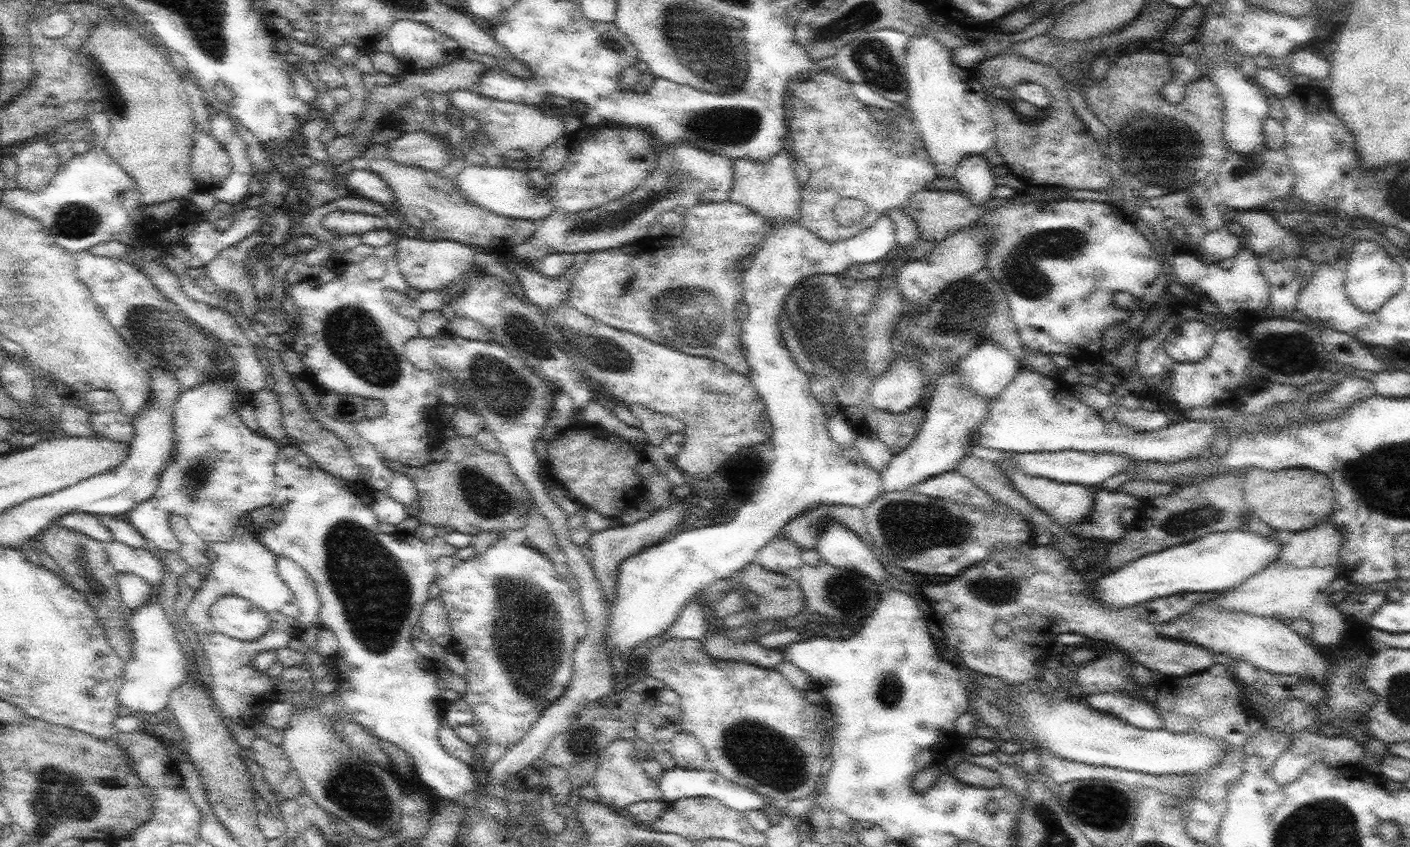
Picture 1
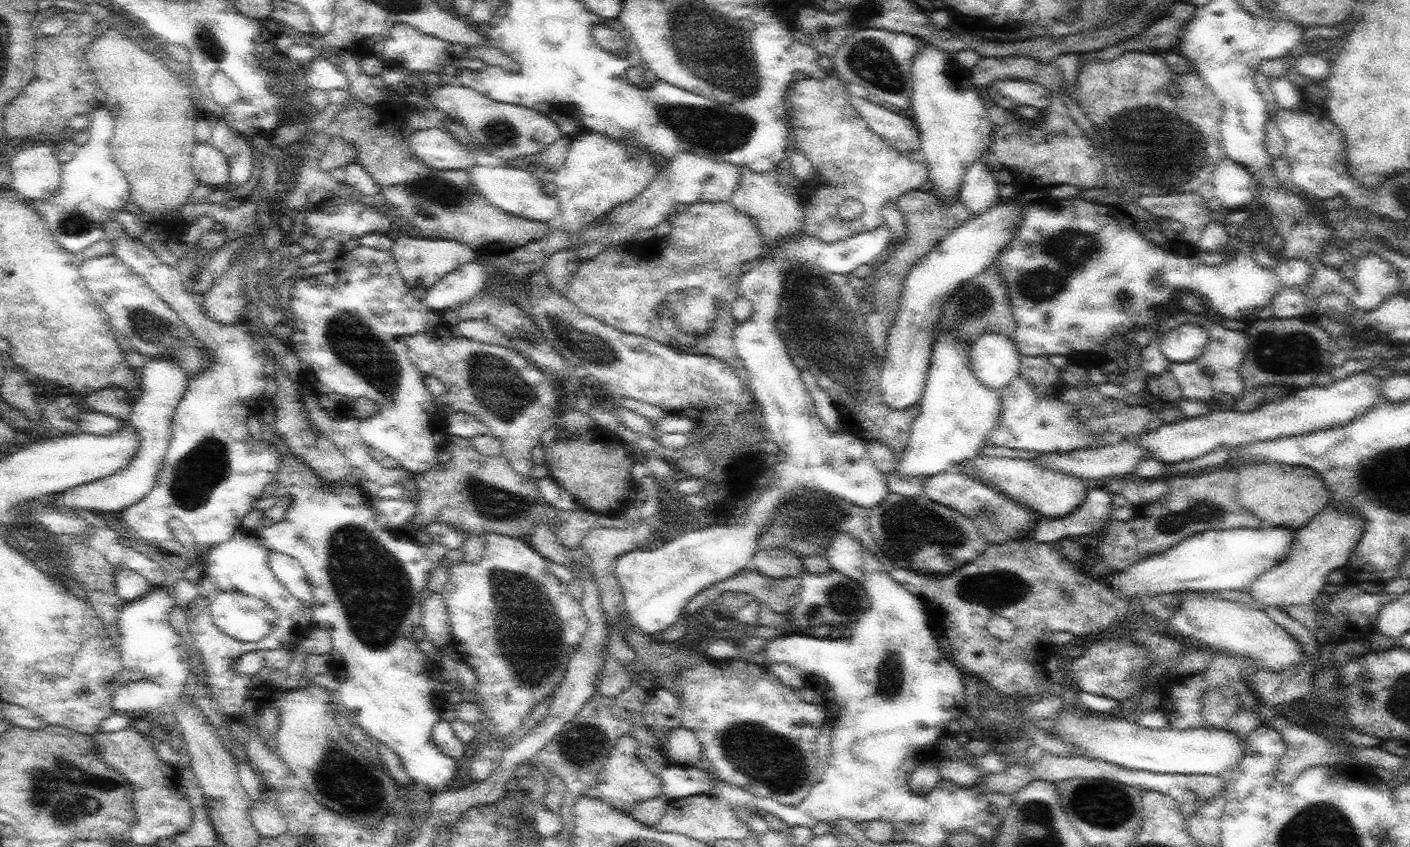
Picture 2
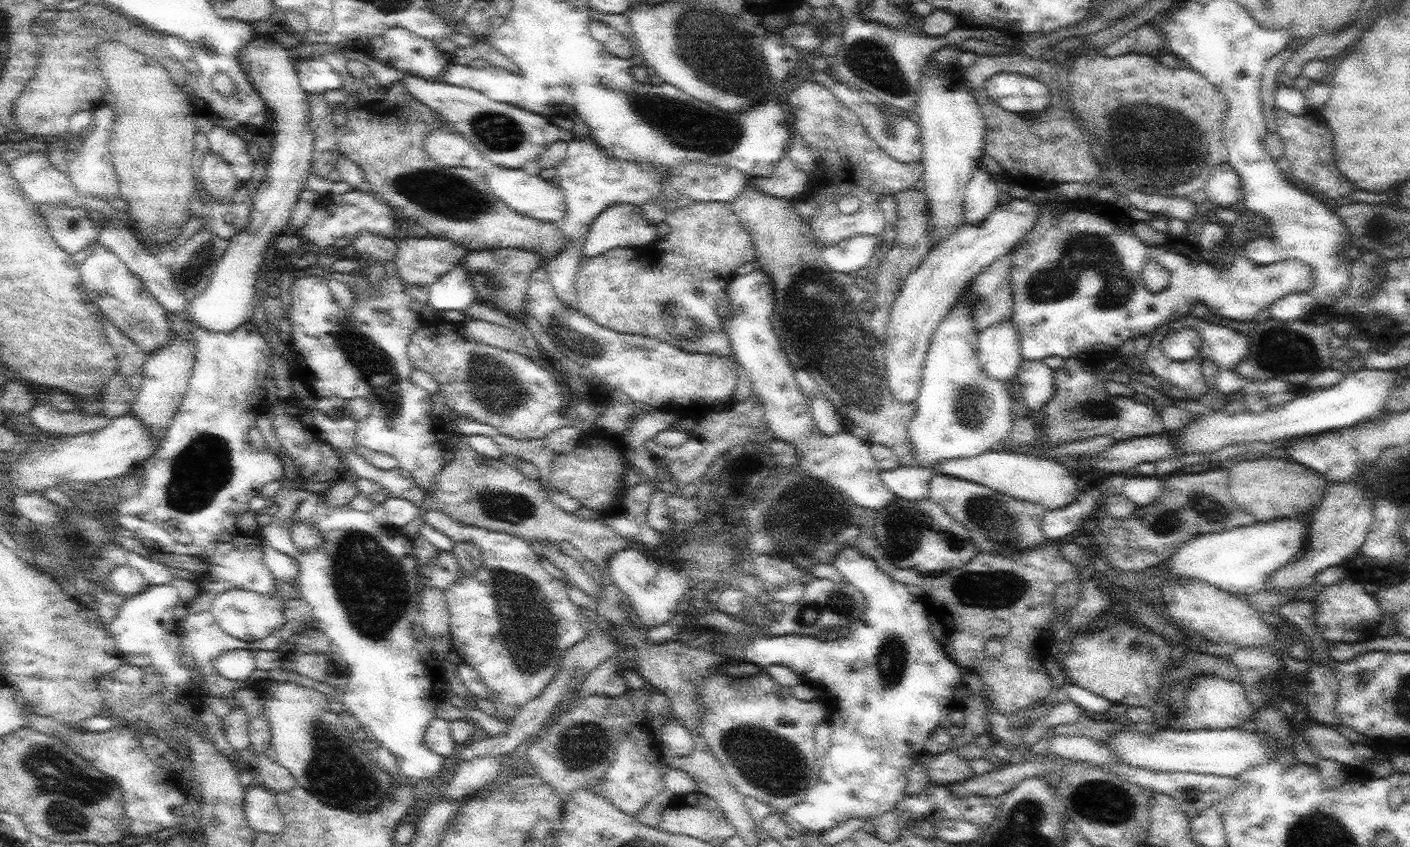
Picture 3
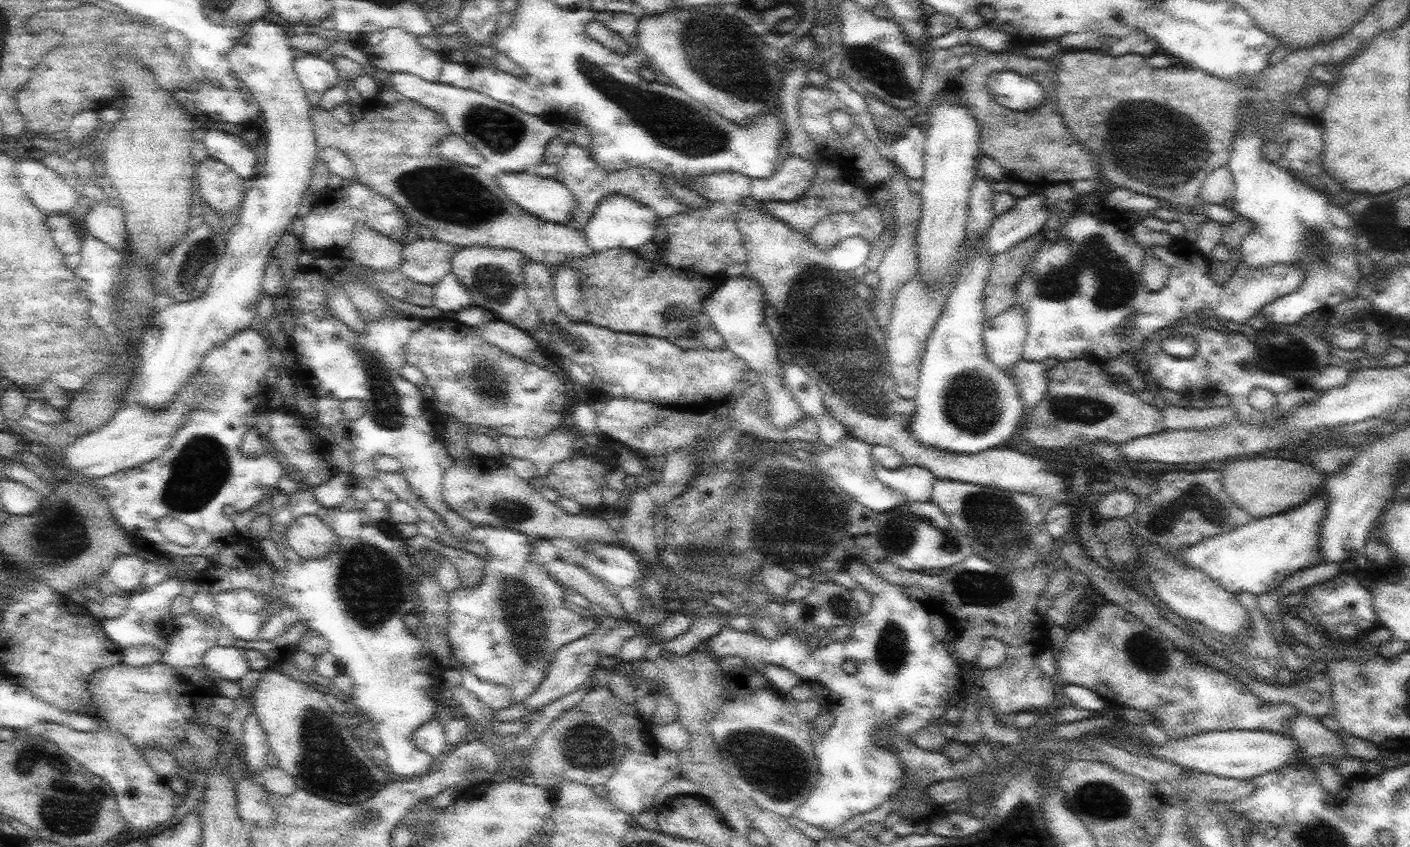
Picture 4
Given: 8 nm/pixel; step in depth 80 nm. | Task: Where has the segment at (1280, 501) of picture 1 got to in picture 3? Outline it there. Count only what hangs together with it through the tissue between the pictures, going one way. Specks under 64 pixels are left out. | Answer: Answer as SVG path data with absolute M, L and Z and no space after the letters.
M1262 458L1245 460L1229 470L1228 491L1238 507L1252 512L1258 522L1270 522L1278 518L1308 518L1324 500L1329 482L1318 471L1294 460Z

